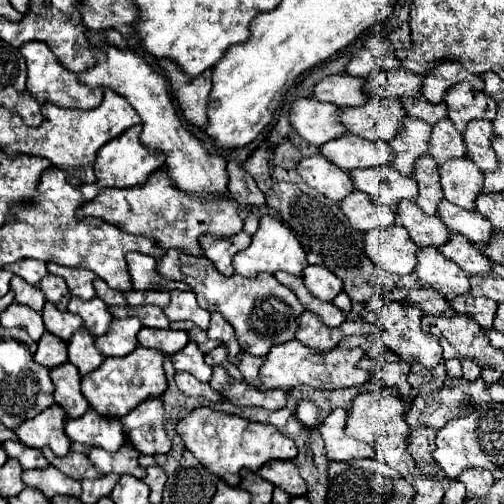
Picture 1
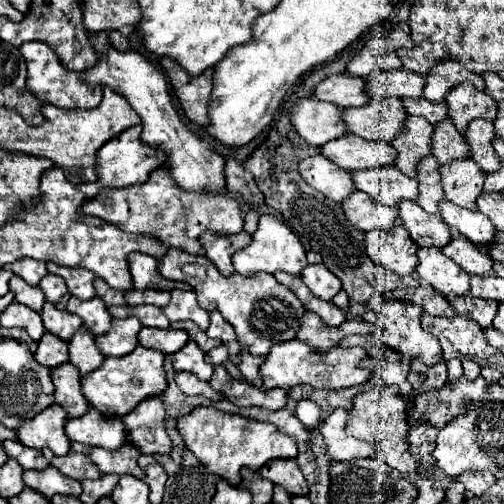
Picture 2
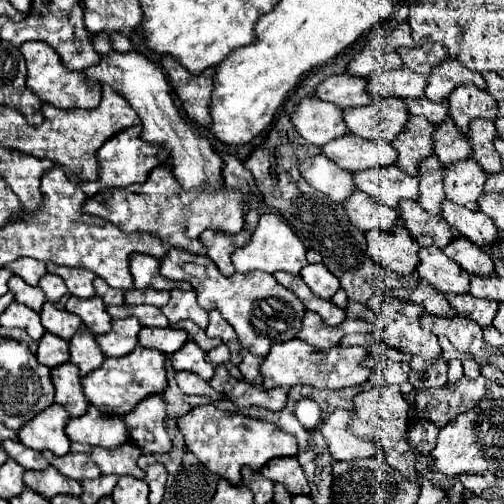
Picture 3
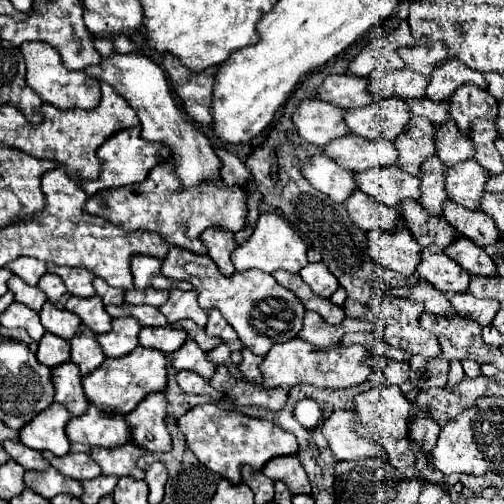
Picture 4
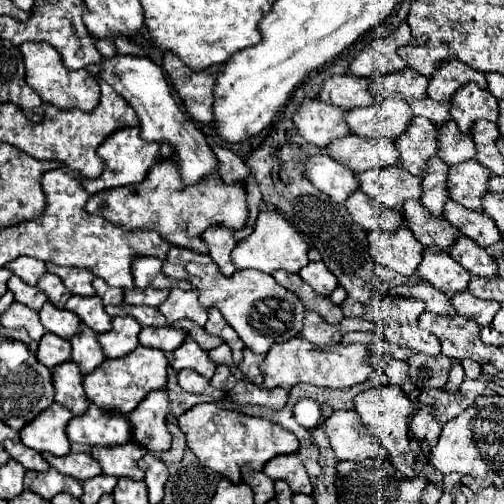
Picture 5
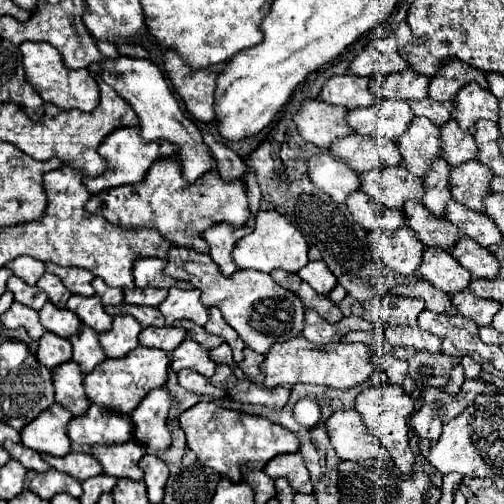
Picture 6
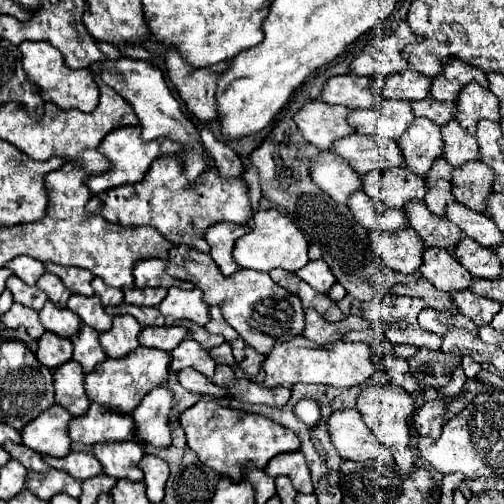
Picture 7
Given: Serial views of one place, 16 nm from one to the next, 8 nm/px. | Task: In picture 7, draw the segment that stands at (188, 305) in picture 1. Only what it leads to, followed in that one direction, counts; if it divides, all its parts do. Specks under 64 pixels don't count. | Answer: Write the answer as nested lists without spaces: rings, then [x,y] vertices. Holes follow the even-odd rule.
[[[170,288],[168,296],[158,306],[158,310],[164,314],[166,324],[186,318],[186,320],[192,320],[192,322],[204,326],[208,322],[210,308],[206,308],[206,304],[202,302],[202,292],[198,288],[194,288],[194,290]]]

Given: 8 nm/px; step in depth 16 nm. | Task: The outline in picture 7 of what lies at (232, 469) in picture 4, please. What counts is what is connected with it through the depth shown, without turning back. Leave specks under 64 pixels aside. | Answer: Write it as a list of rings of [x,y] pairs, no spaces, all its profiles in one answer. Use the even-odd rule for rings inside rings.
[[[202,400],[194,404],[194,408],[182,412],[180,424],[186,432],[188,446],[196,452],[200,462],[234,482],[242,478],[242,466],[246,462],[254,462],[254,466],[262,470],[276,454],[296,452],[300,448],[298,436],[288,428],[272,422],[266,416],[222,408],[214,400]]]

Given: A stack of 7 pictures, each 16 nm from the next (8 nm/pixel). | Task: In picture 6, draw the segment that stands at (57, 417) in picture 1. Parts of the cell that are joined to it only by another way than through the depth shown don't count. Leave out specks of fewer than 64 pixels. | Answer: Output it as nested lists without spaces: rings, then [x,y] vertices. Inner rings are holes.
[[[52,404],[48,410],[44,410],[38,418],[22,428],[22,444],[40,454],[66,456],[70,452],[70,438],[66,434],[70,418],[72,414],[64,406]]]

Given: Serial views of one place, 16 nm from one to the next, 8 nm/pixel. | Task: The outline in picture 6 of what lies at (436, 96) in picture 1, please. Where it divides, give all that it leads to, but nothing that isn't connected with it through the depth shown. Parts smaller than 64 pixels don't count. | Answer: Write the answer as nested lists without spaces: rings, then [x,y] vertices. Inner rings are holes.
[[[450,60],[450,62],[442,64],[442,68],[430,78],[428,96],[432,100],[440,100],[440,102],[454,100],[456,92],[462,86],[466,86],[468,82],[476,82],[478,86],[488,88],[484,72],[480,72],[476,68],[468,68],[468,64],[464,64],[460,60]]]

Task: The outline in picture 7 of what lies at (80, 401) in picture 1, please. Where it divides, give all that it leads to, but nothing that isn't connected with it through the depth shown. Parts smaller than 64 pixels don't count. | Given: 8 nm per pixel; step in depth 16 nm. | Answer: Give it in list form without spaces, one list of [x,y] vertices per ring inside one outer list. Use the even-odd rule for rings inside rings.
[[[74,360],[54,370],[54,388],[56,402],[62,404],[72,416],[82,416],[88,410],[90,400],[84,390],[84,372]]]

